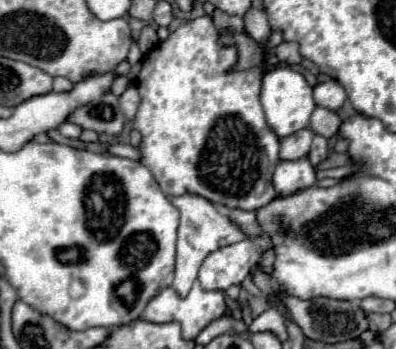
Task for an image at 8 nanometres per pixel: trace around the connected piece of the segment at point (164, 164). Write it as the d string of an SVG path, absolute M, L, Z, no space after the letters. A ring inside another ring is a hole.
M209 16L191 20L183 26L179 26L175 32L171 32L171 36L165 42L157 44L149 54L145 54L143 68L141 68L141 74L137 78L137 88L141 90L141 104L139 104L139 110L135 114L133 126L143 136L143 144L139 148L141 154L143 154L141 164L147 166L153 172L153 176L159 182L165 196L181 196L181 194L193 192L193 194L199 194L199 196L211 200L213 204L221 204L221 206L227 206L227 208L241 208L241 210L263 208L265 204L269 204L277 196L277 192L273 188L273 182L271 182L271 176L273 176L273 168L279 162L279 136L269 128L269 124L265 120L265 114L263 114L263 108L261 108L261 100L259 100L261 84L263 84L263 70L259 66L249 68L249 70L235 70L233 66L237 64L237 60L239 60L237 46L223 46L221 44L219 32L213 26L213 20Z

